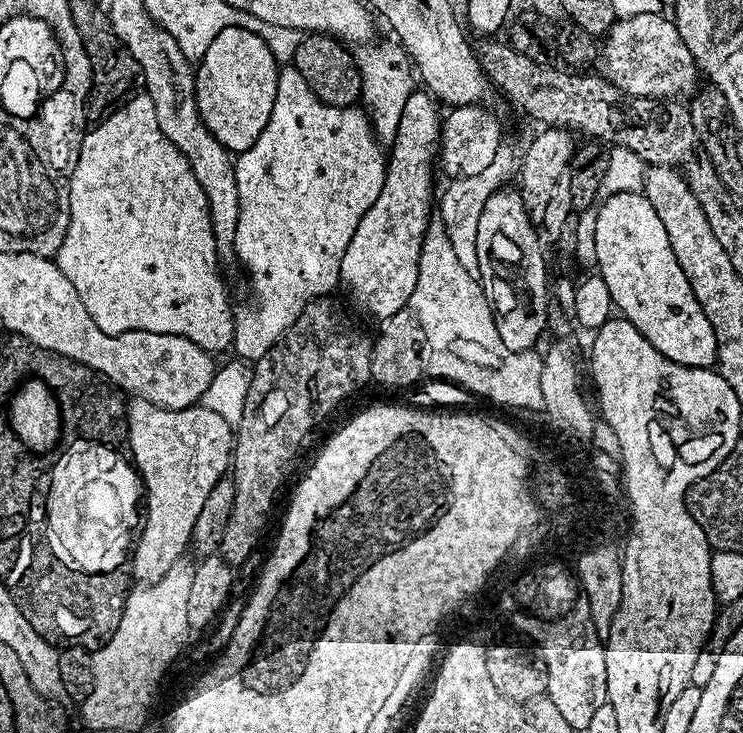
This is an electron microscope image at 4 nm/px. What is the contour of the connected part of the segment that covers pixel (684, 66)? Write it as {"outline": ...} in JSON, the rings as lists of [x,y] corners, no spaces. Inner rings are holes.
{"outline":[[[644,13],[622,17],[606,33],[602,40],[603,75],[618,90],[628,96],[676,98],[681,92],[685,98],[697,91],[696,59],[690,54],[686,42],[682,42],[675,23],[664,14]]]}

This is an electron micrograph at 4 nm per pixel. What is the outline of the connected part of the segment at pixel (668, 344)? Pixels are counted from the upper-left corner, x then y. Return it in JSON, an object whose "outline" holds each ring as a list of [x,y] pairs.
{"outline":[[[616,192],[609,195],[599,205],[596,212],[594,242],[596,243],[595,267],[598,269],[598,275],[606,282],[606,290],[610,290],[610,298],[618,309],[619,315],[632,323],[648,339],[650,346],[654,346],[654,350],[658,350],[663,356],[670,358],[670,362],[678,362],[682,366],[690,366],[691,368],[712,368],[717,363],[716,335],[698,302],[698,298],[694,298],[694,290],[690,290],[690,282],[686,278],[686,274],[682,274],[682,266],[678,266],[678,258],[674,258],[674,250],[670,250],[670,238],[666,238],[666,226],[662,226],[662,221],[658,219],[658,214],[654,214],[654,206],[650,206],[648,199],[640,192]]]}

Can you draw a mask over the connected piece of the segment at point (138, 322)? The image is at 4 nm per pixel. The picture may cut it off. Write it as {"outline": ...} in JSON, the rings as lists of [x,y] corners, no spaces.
{"outline":[[[133,95],[125,99],[115,110],[107,113],[99,121],[93,132],[84,136],[84,141],[79,141],[78,151],[74,156],[74,163],[70,168],[70,219],[64,245],[56,251],[56,265],[74,282],[74,290],[78,290],[78,298],[82,298],[82,306],[94,318],[98,330],[102,330],[111,336],[117,336],[123,332],[153,332],[154,334],[174,334],[182,338],[188,338],[198,346],[202,346],[210,354],[217,354],[223,348],[232,348],[232,336],[236,332],[234,312],[228,309],[228,292],[224,289],[224,280],[216,269],[218,257],[216,254],[216,239],[212,233],[212,223],[208,213],[206,194],[202,186],[198,186],[198,178],[194,178],[194,170],[186,162],[184,155],[178,151],[162,134],[162,126],[158,126],[158,117],[154,115],[154,102],[147,95]]]}

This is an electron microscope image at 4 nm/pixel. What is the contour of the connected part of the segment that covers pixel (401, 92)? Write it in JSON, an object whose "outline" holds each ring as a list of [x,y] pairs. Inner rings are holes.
{"outline":[[[373,43],[364,46],[355,53],[356,64],[360,67],[362,78],[362,108],[366,113],[375,132],[377,141],[395,141],[398,122],[402,122],[402,110],[406,107],[406,100],[414,91],[414,65],[408,59],[408,53],[400,47],[399,43],[392,44]]]}

